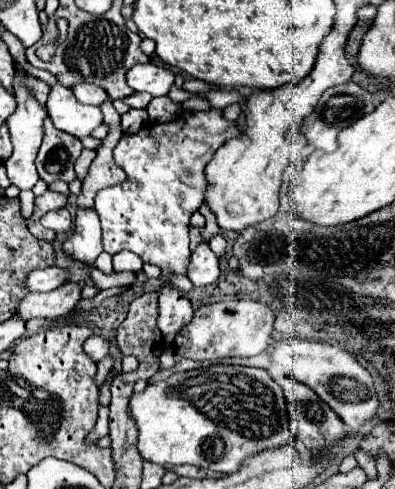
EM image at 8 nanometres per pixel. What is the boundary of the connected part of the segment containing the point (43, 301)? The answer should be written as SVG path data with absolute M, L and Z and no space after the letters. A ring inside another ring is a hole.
M62 284L46 294L26 294L16 308L16 316L24 322L32 318L52 318L58 320L74 310L80 302L80 286L78 284Z

